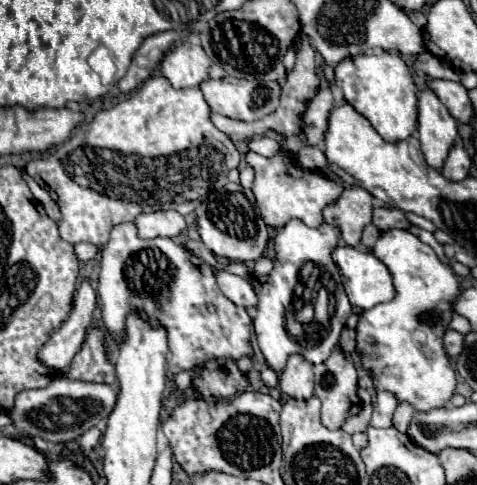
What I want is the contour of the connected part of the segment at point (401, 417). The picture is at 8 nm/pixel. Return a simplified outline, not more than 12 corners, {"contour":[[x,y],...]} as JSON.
{"contour":[[400,403],[394,413],[394,425],[400,433],[406,433],[414,407]]}

